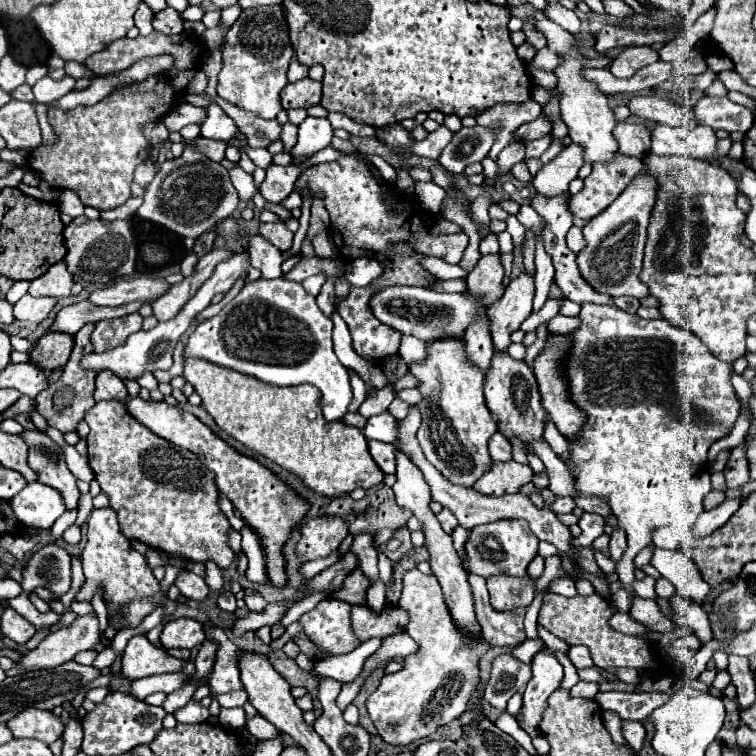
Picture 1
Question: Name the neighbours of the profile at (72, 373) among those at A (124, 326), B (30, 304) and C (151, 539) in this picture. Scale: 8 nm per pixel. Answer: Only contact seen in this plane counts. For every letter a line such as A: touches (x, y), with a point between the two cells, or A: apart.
A: touches (91, 338)
B: apart
C: touches (88, 410)

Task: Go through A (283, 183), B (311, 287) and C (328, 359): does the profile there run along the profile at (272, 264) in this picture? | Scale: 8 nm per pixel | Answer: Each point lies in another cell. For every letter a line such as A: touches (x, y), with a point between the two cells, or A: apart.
A: apart
B: apart
C: touches (271, 278)

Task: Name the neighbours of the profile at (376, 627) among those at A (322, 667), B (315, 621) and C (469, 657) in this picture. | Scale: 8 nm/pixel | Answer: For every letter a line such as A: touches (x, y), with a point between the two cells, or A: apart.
A: touches (372, 637)
B: touches (352, 627)
C: touches (408, 616)

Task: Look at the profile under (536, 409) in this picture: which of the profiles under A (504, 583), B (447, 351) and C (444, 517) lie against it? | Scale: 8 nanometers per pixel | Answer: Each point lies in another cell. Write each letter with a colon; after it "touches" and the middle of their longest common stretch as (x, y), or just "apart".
A: apart
B: touches (486, 403)
C: apart

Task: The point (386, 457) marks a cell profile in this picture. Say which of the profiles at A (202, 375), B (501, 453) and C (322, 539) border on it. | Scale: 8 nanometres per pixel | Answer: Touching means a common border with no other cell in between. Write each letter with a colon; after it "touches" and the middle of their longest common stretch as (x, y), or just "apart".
A: touches (373, 458)
B: apart
C: apart

